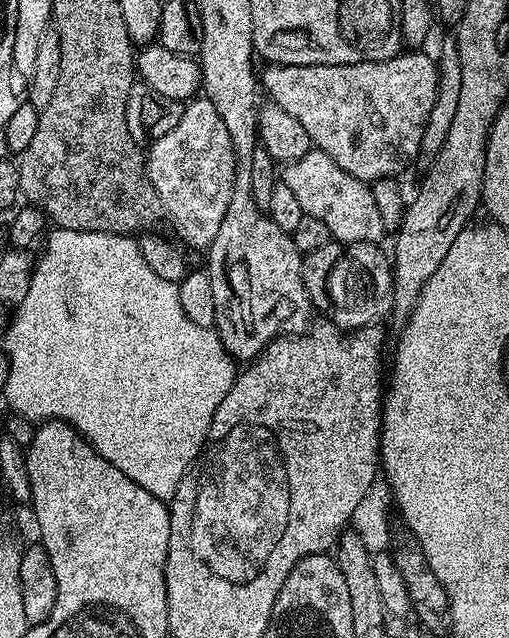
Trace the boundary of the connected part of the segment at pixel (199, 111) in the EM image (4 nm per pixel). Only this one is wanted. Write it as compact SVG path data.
M204 95L185 105L185 113L175 123L167 135L163 135L158 141L148 146L145 159L145 170L149 173L149 182L155 187L155 191L161 200L162 210L173 217L177 224L177 233L180 240L186 246L193 249L208 250L209 244L219 235L219 223L223 223L223 214L217 213L217 189L225 189L225 185L233 185L233 165L213 165L213 125L215 129L215 114L213 104Z

